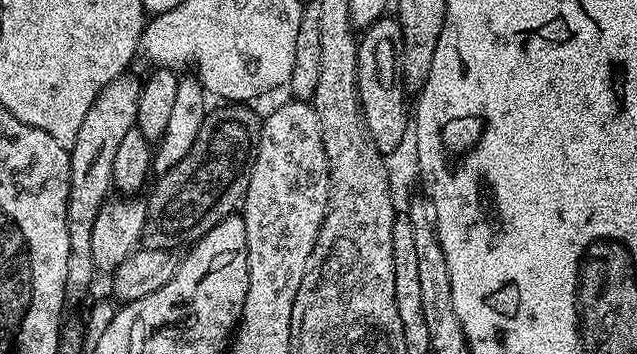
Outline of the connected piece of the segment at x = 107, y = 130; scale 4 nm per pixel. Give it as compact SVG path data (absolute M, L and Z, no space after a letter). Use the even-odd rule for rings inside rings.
M133 72L120 74L91 104L83 125L79 127L79 136L75 136L75 144L69 150L69 167L71 168L71 184L67 196L67 236L71 240L71 252L67 256L66 299L73 300L92 284L95 267L91 252L91 228L95 228L95 216L99 216L99 208L110 197L113 190L113 169L115 168L115 152L123 141L125 133L137 125L139 112L139 92L142 79L136 78Z

